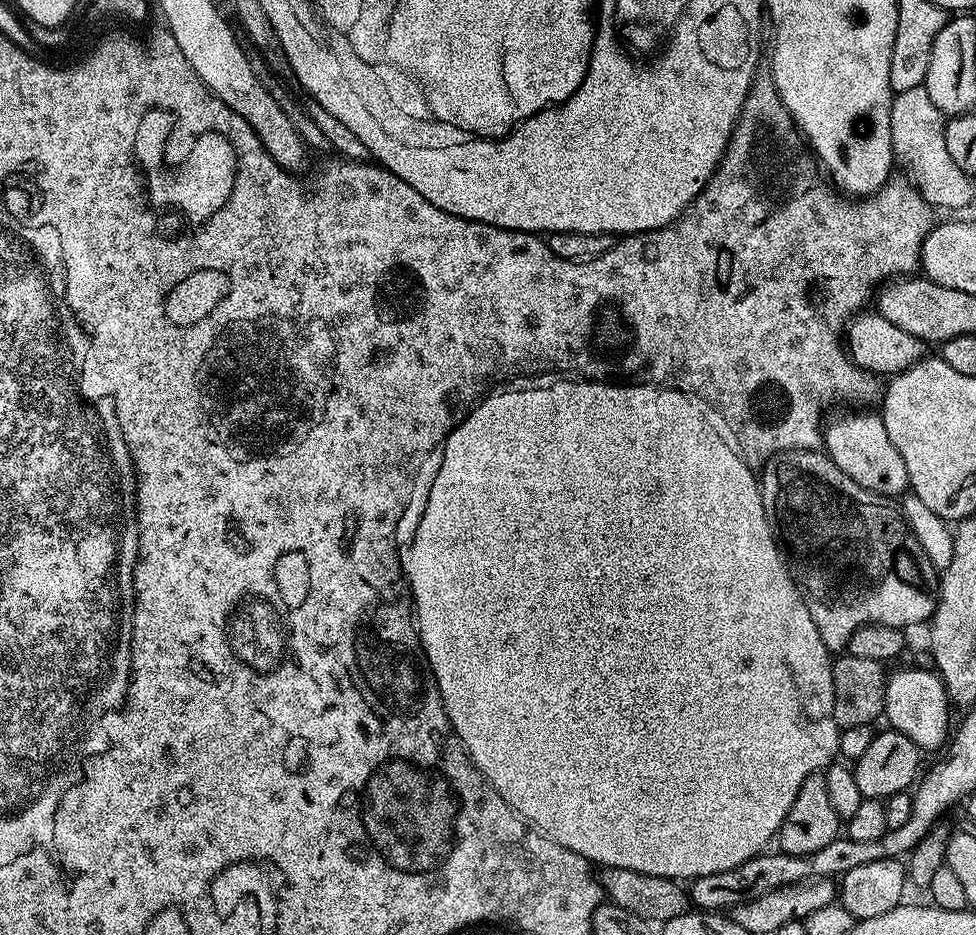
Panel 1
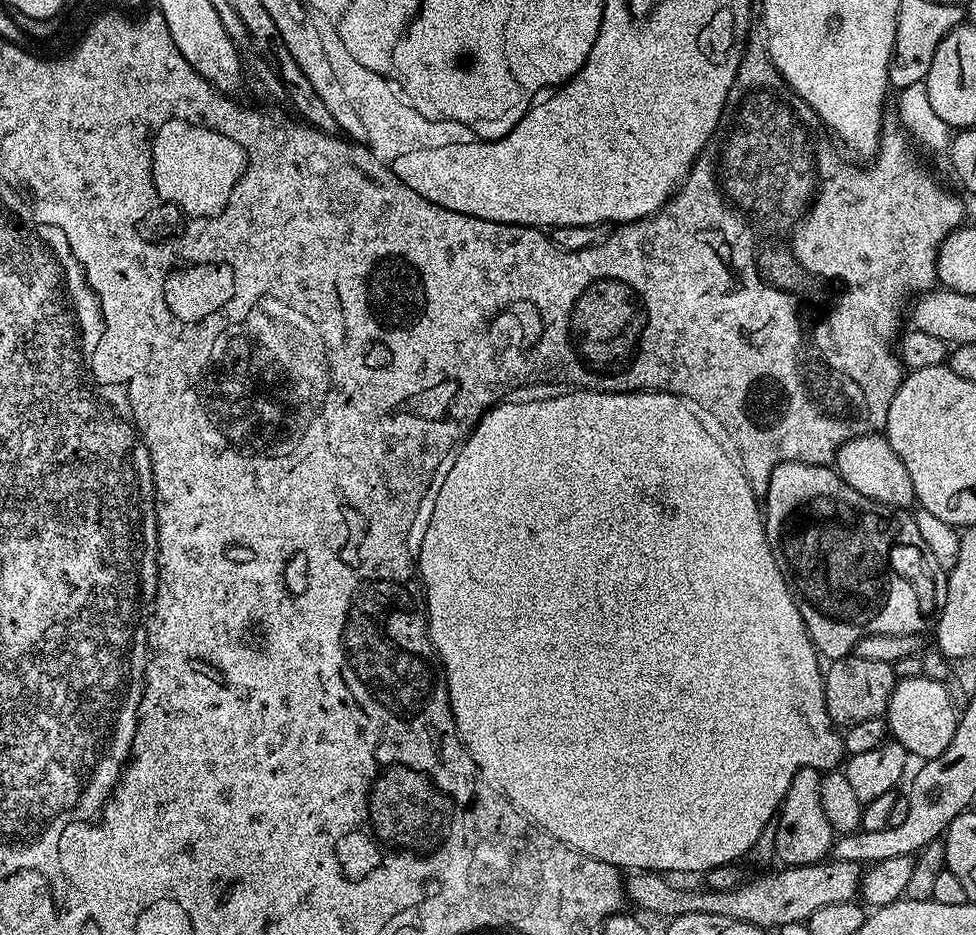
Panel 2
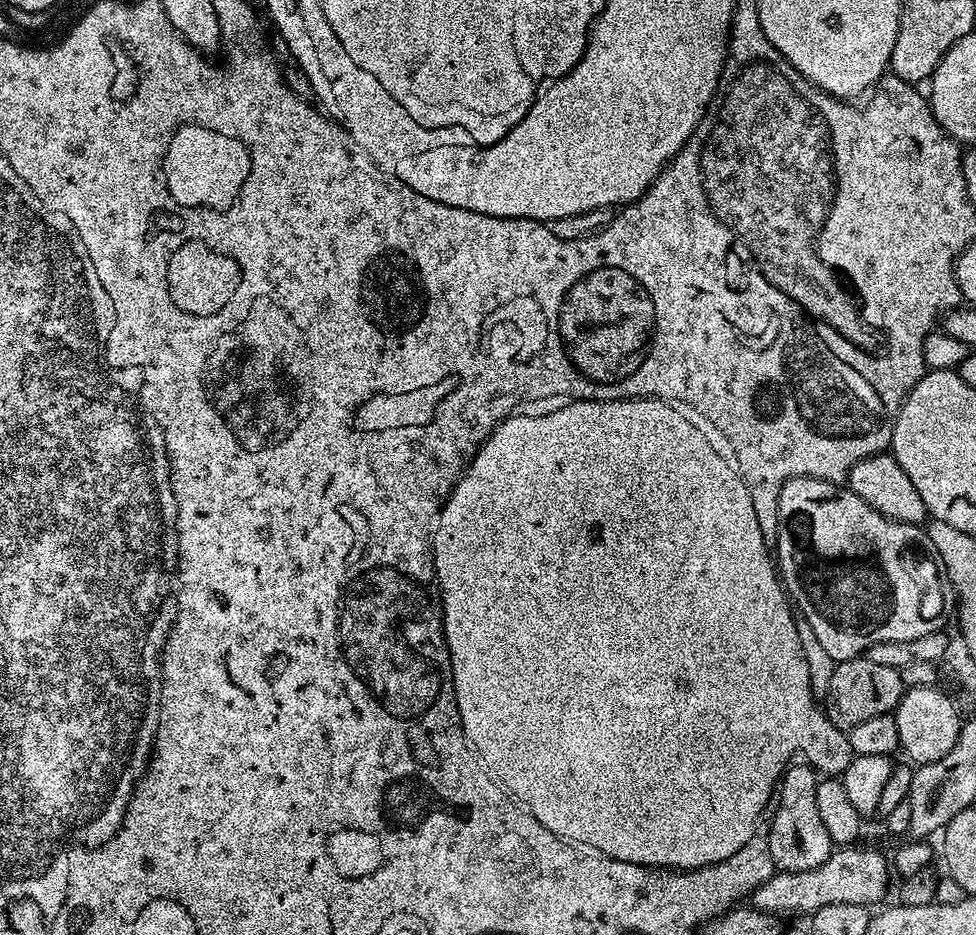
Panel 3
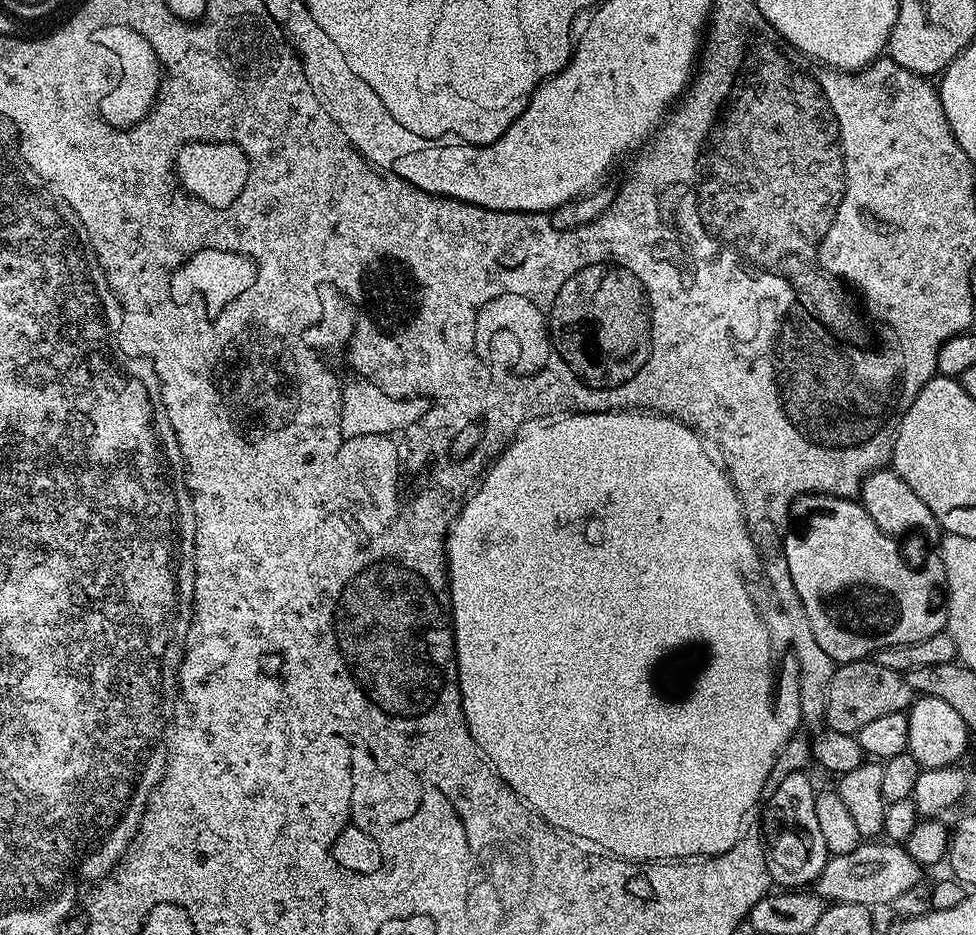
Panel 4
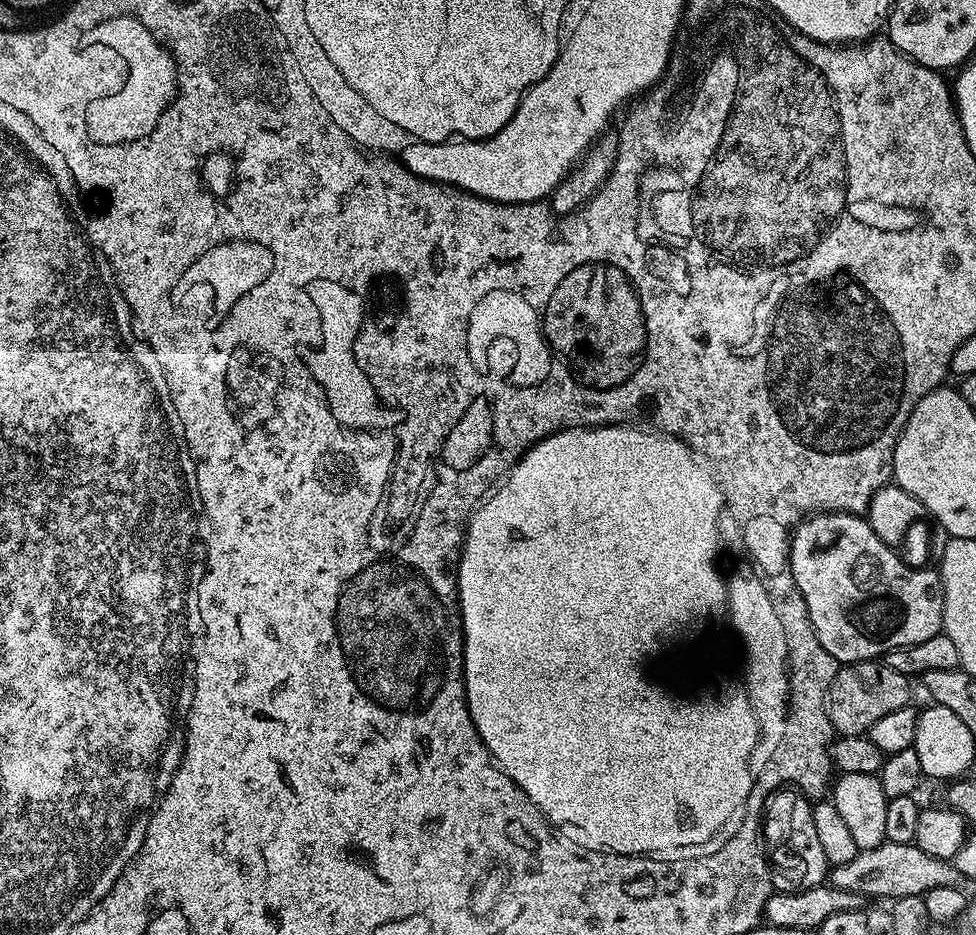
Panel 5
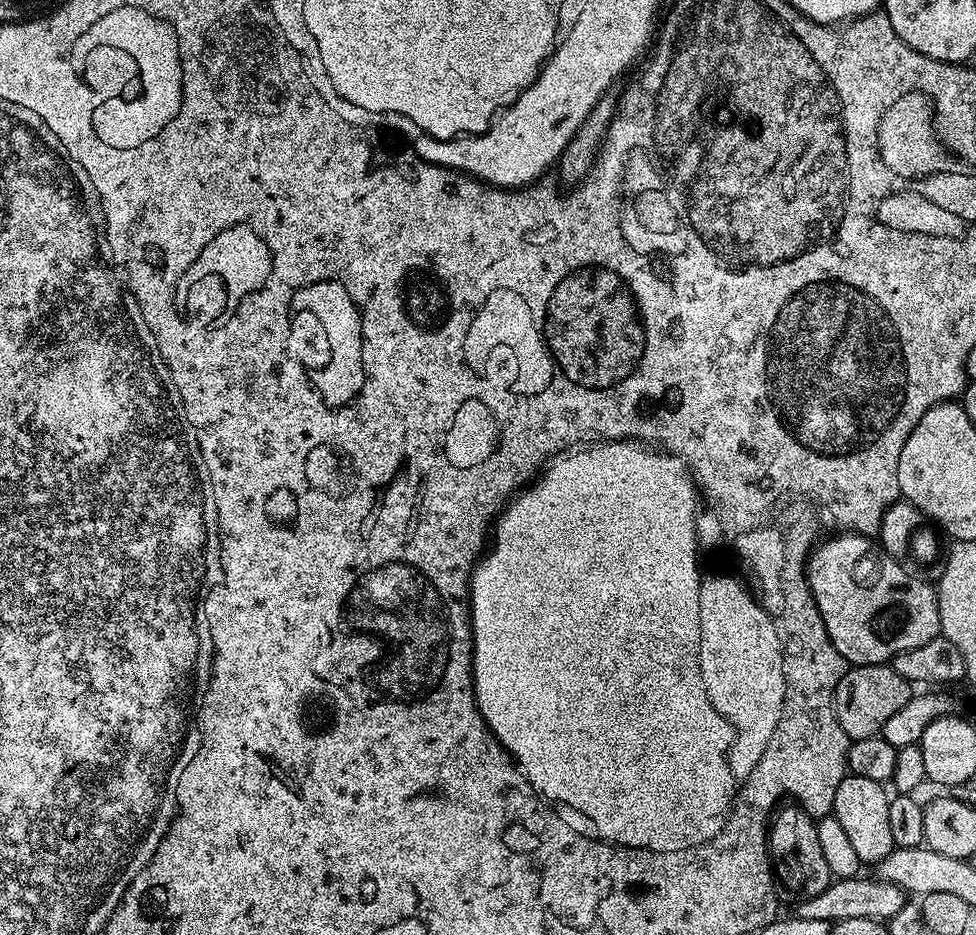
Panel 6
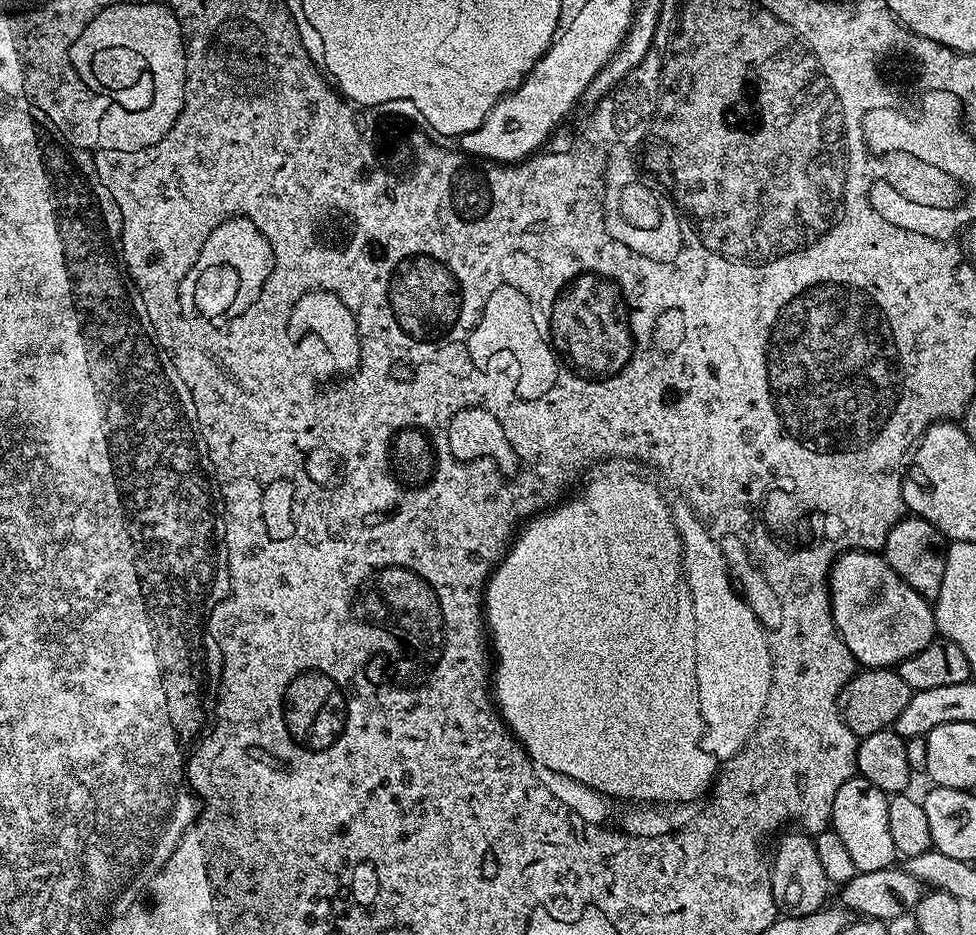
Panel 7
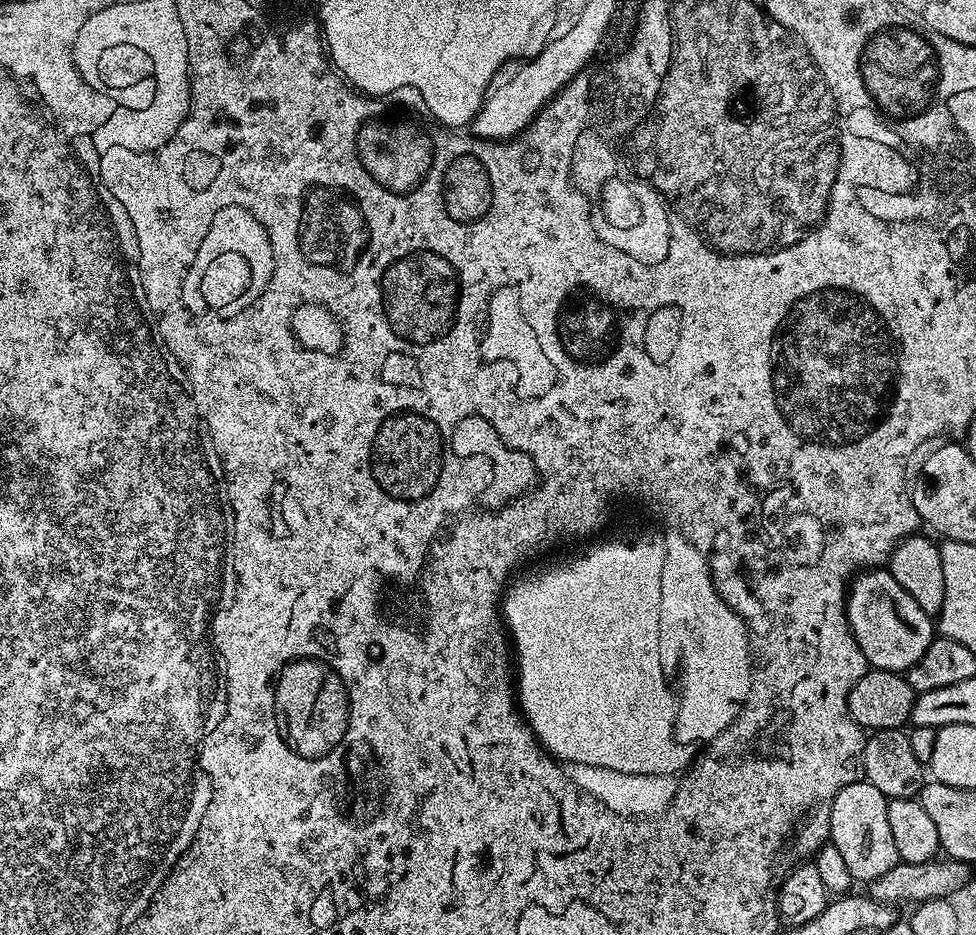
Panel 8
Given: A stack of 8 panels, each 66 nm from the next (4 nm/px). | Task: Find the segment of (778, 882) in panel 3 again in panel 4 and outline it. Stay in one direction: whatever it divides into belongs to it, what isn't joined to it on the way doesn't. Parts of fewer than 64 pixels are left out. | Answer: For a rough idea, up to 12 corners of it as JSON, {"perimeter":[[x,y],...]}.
{"perimeter":[[899,843],[829,855],[814,882],[833,904],[891,906],[922,865]]}

